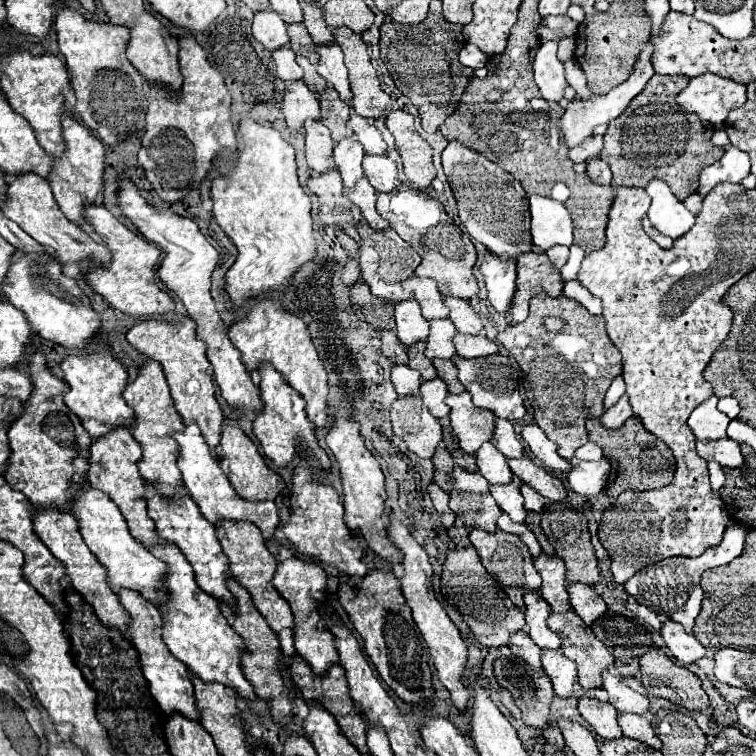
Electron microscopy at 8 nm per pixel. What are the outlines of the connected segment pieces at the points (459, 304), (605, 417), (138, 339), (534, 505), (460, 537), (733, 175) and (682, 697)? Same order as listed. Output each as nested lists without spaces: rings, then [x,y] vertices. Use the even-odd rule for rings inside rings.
[[[444,298],[448,310],[450,310],[450,320],[454,322],[454,326],[458,328],[458,332],[462,334],[480,334],[482,330],[482,320],[480,316],[472,310],[472,306],[466,302],[466,300],[460,300],[460,298]]]
[[[624,394],[610,410],[606,410],[602,416],[600,416],[600,422],[604,428],[608,430],[618,430],[628,418],[632,416],[632,408],[628,404],[628,396]]]
[[[182,316],[180,322],[142,318],[142,320],[136,320],[136,324],[126,332],[126,340],[130,342],[132,348],[136,348],[138,352],[162,364],[168,386],[172,390],[176,410],[180,412],[184,422],[196,420],[196,424],[200,424],[212,454],[218,458],[218,454],[214,452],[214,446],[218,446],[220,442],[220,426],[222,426],[224,414],[218,400],[214,398],[216,390],[210,378],[210,362],[206,358],[206,346],[200,338],[196,338],[194,320],[190,316]]]
[[[522,486],[520,488],[520,492],[522,492],[522,496],[524,496],[524,506],[526,506],[526,510],[532,510],[532,512],[542,512],[544,510],[544,498],[536,492],[536,490],[532,490],[530,486]]]
[[[460,524],[452,526],[452,528],[448,530],[448,536],[450,536],[450,540],[452,540],[458,548],[470,546],[470,540],[468,540],[468,528],[464,528],[464,526],[460,526]]]
[[[728,144],[724,156],[700,172],[697,193],[705,197],[718,182],[742,182],[750,174],[750,158],[746,152]]]
[[[650,650],[640,656],[642,686],[658,698],[666,698],[690,712],[700,712],[710,706],[708,694],[700,678],[684,666],[676,666],[664,652]]]

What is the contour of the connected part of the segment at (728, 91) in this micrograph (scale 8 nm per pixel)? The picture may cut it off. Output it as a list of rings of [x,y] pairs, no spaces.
[[[700,74],[690,80],[676,102],[684,110],[698,114],[704,122],[720,126],[730,110],[746,102],[746,86],[716,74]]]

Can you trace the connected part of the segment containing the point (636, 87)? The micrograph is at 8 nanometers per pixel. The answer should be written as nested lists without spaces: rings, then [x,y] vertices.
[[[648,40],[648,42],[644,44],[644,48],[642,48],[642,52],[640,52],[640,56],[638,56],[638,60],[636,60],[636,64],[634,64],[634,70],[632,70],[632,74],[630,74],[630,78],[628,78],[626,82],[622,82],[620,86],[616,86],[616,88],[610,90],[608,94],[592,96],[590,100],[572,100],[572,102],[566,106],[566,112],[564,112],[562,118],[560,118],[560,130],[562,130],[562,134],[564,134],[564,142],[566,142],[568,148],[574,148],[574,146],[582,144],[582,142],[592,134],[592,128],[594,128],[594,126],[598,126],[598,124],[608,124],[610,120],[614,120],[616,116],[620,116],[620,114],[628,108],[630,100],[632,100],[636,94],[640,94],[640,90],[644,90],[646,82],[648,82],[648,80],[652,78],[652,74],[654,74],[652,54],[654,54],[654,44],[652,44],[652,40]]]

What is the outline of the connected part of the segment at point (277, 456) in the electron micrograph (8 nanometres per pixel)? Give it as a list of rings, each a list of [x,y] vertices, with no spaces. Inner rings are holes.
[[[262,364],[258,368],[260,374],[260,392],[262,392],[262,410],[256,412],[254,418],[254,434],[260,440],[260,446],[264,450],[264,454],[276,464],[276,466],[286,466],[294,454],[298,454],[300,446],[306,448],[308,452],[312,452],[314,456],[320,458],[324,470],[330,470],[330,460],[326,456],[326,452],[318,446],[316,436],[314,436],[314,426],[306,416],[306,402],[304,398],[284,380],[284,376],[274,370],[270,364]]]

